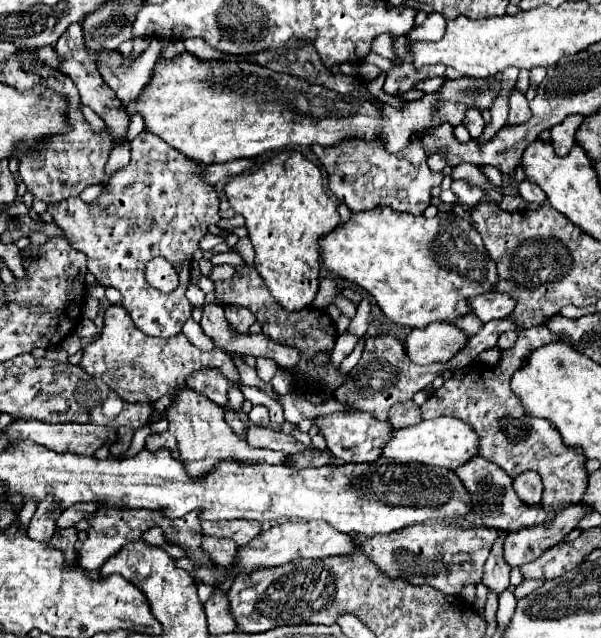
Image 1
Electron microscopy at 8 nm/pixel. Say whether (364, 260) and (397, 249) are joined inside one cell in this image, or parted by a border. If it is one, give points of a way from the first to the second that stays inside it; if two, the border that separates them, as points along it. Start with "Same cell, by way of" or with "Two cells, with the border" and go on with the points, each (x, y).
Same cell, by way of (378, 249)

